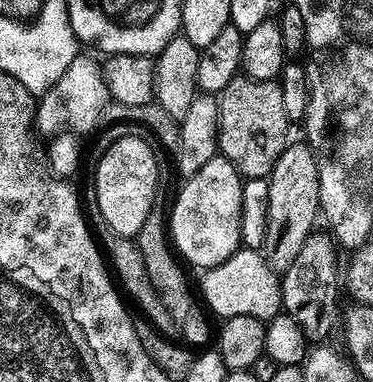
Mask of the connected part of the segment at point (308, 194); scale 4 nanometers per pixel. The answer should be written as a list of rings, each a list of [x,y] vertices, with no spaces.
[[[289,142],[268,176],[268,228],[262,253],[270,266],[278,273],[292,265],[303,242],[315,228],[320,211],[319,169],[308,143]]]

